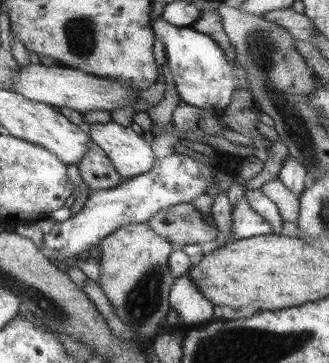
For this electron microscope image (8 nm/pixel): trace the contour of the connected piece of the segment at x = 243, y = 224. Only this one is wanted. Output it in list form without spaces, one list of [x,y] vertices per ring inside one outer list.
[[[245,195],[239,198],[233,208],[230,239],[248,239],[268,234],[274,234],[270,224],[248,205]]]

